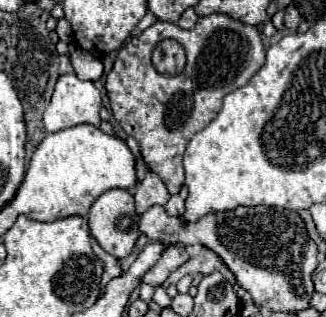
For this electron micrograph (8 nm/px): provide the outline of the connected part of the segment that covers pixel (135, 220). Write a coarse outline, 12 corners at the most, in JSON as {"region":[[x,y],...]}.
{"region":[[109,189],[87,213],[91,235],[123,259],[139,237],[127,189]]}

